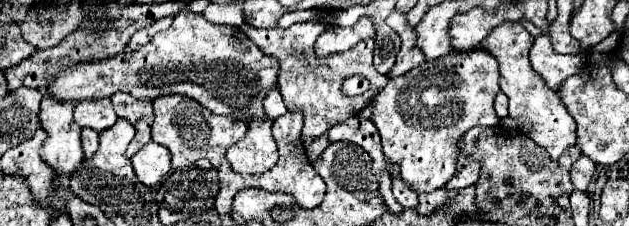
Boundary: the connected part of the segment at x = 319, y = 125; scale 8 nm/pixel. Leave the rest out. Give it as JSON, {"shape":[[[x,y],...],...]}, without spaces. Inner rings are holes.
{"shape":[[[304,21],[304,23],[294,23],[288,29],[256,29],[244,23],[240,31],[254,41],[266,55],[272,55],[280,61],[280,72],[277,81],[277,87],[284,97],[284,103],[290,111],[302,111],[304,115],[304,137],[320,137],[326,133],[330,127],[358,115],[370,99],[374,99],[382,87],[388,83],[384,75],[380,75],[374,65],[372,65],[372,51],[374,51],[374,41],[362,41],[356,47],[352,47],[346,53],[334,53],[326,57],[316,57],[312,55],[310,45],[314,43],[314,37],[320,35],[326,29],[324,23],[316,21]],[[354,73],[362,73],[370,81],[370,89],[364,95],[358,97],[346,97],[342,95],[342,81]]]}

